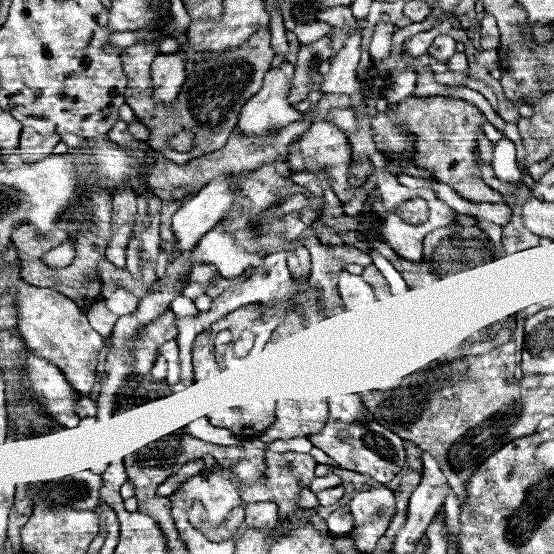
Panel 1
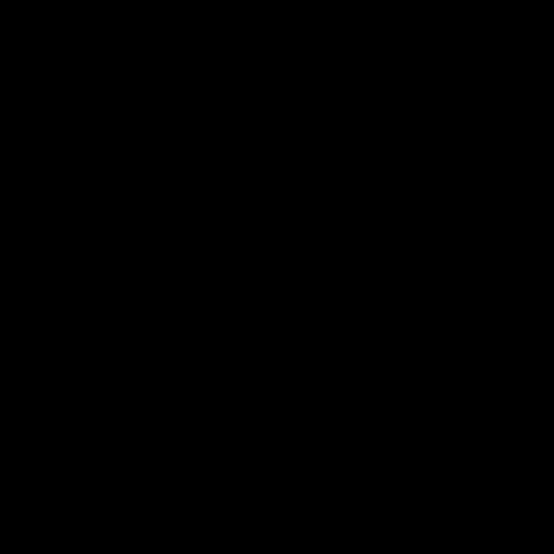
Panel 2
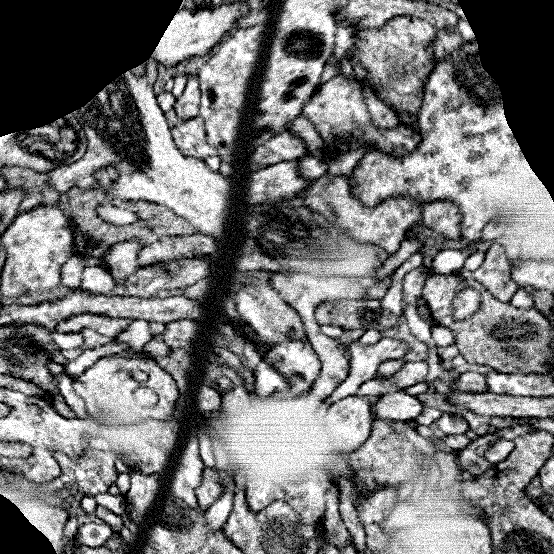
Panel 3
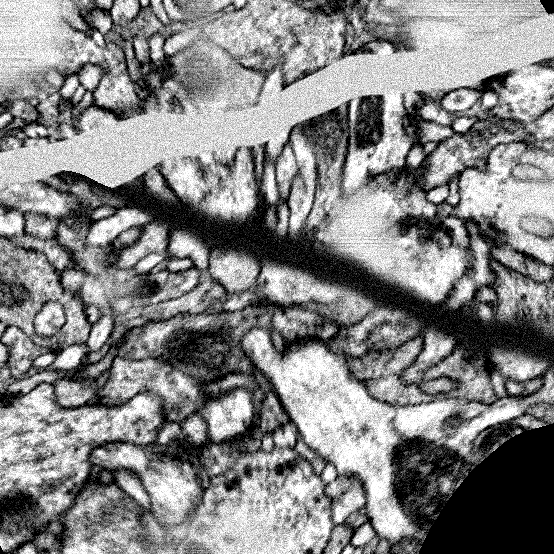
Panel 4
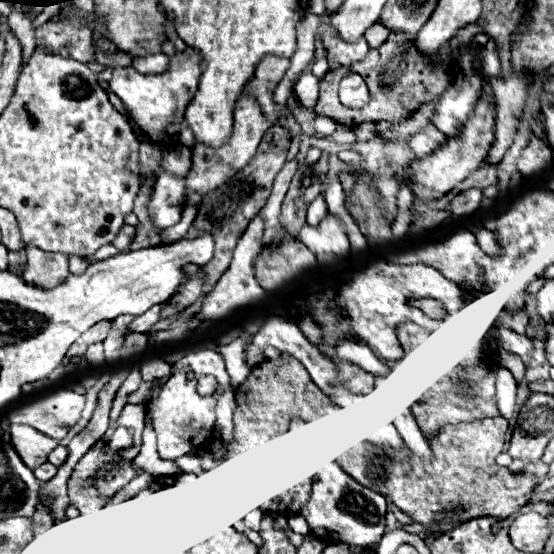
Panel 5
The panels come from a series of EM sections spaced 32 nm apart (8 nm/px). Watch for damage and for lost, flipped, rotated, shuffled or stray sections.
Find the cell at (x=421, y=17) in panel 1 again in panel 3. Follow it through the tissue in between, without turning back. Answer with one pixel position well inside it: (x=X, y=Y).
(x=470, y=383)

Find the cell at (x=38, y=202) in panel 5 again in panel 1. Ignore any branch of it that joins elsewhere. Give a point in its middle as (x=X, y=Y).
(x=57, y=78)

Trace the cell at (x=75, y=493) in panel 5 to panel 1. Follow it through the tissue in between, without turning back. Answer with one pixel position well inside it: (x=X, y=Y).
(x=158, y=446)

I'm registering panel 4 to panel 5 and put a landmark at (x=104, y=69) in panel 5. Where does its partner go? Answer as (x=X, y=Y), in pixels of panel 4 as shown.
(x=168, y=537)

